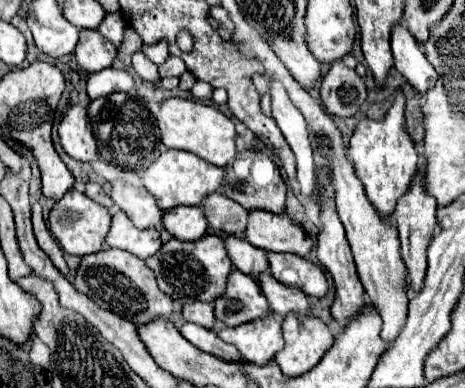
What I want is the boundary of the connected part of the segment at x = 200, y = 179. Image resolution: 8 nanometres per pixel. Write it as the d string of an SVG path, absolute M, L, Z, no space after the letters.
M167 150L163 152L141 176L143 186L155 196L161 210L175 208L179 204L197 206L209 192L219 192L223 184L223 168L217 168L199 156L193 156L185 150Z

